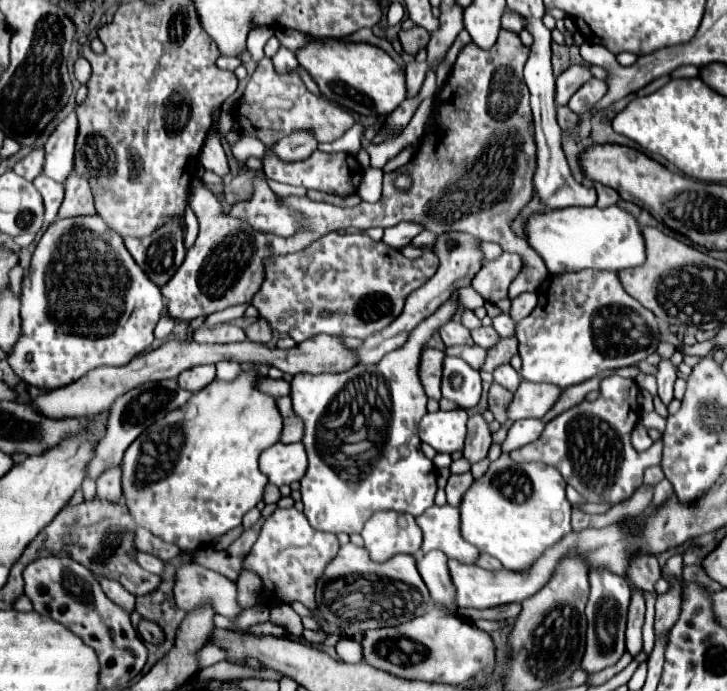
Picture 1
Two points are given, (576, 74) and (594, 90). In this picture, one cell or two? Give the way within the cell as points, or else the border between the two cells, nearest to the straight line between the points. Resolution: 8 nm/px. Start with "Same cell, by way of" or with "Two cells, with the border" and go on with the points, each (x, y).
Two cells, with the border (568, 105), (568, 102), (571, 100), (571, 97), (585, 83), (588, 83), (591, 79), (594, 79)

